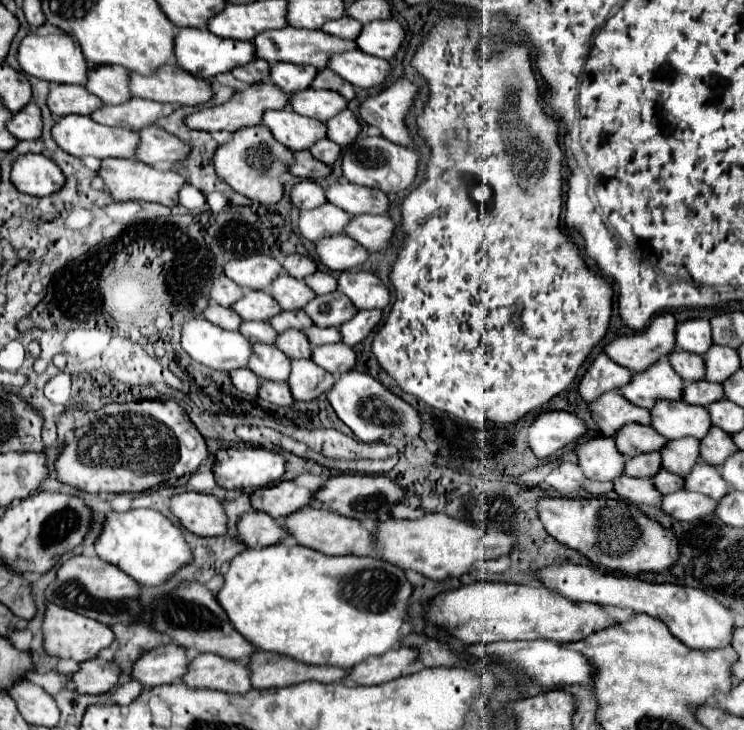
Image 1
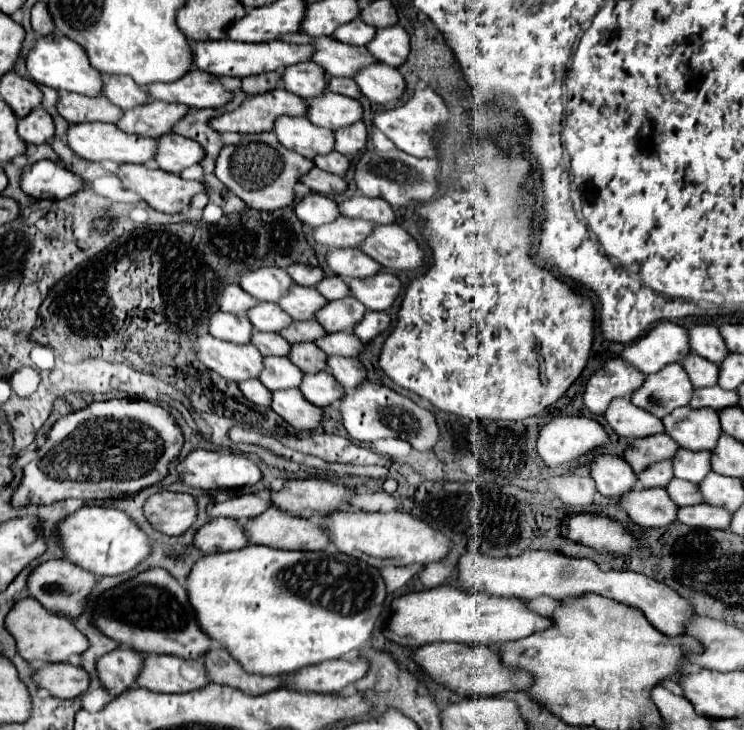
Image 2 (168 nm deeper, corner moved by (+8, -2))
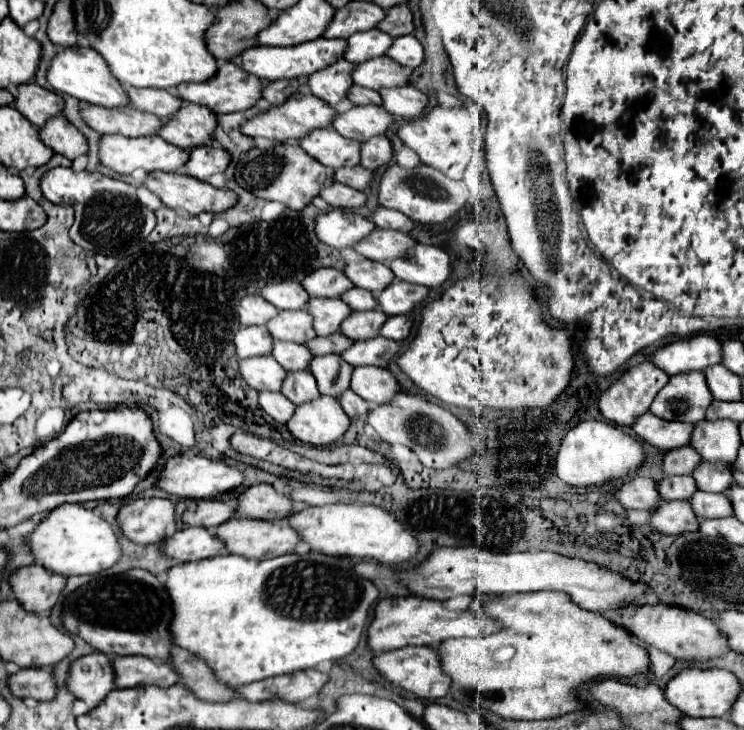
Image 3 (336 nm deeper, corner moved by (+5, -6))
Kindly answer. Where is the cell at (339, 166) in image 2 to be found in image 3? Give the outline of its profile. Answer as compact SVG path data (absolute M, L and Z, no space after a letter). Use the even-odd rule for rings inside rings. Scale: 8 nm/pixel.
M344 166L344 168L336 168L334 170L334 180L340 184L346 184L350 188L358 188L364 190L370 186L372 180L372 172L362 168L362 166Z

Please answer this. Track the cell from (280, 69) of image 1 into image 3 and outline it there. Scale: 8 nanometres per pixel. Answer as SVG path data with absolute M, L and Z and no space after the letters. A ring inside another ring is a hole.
M340 58L336 64L310 74L308 76L310 92L316 98L324 100L326 104L336 106L352 86L352 78L348 78L348 66L352 66L352 62Z

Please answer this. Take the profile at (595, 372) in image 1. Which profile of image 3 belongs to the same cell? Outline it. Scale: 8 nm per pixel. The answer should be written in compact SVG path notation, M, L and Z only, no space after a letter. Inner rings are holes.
M642 362L642 364L626 370L626 372L622 374L622 378L618 378L616 382L612 382L610 388L602 392L602 396L600 396L600 400L598 400L600 414L602 414L606 420L610 420L610 422L614 422L614 424L618 424L618 426L632 426L632 422L634 422L634 418L636 418L638 414L648 412L648 406L652 404L652 400L654 400L654 396L658 394L658 390L666 386L668 378L670 378L668 374L664 374L664 372L662 372L660 368L656 368L656 366L650 366L650 362Z

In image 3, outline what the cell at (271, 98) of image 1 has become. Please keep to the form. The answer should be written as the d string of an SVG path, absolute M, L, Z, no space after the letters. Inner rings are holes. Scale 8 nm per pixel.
M292 94L284 104L280 106L272 106L270 110L254 116L252 120L244 122L240 126L240 132L244 132L246 136L264 136L270 140L278 140L278 142L294 142L298 138L302 138L304 134L312 132L312 128L328 128L332 124L332 114L336 114L336 110L332 110L326 102L320 102L316 96L308 94Z

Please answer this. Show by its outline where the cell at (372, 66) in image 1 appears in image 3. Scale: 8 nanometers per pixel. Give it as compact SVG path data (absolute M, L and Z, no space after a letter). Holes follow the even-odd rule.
M394 86L394 88L380 88L382 108L386 108L392 116L400 118L414 118L420 116L428 98L414 86Z

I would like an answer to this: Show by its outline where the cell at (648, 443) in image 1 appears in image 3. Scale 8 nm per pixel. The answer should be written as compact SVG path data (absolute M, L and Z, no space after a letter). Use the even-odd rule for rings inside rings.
M682 446L664 452L662 456L662 472L666 476L690 476L692 470L700 464L700 454L692 446Z

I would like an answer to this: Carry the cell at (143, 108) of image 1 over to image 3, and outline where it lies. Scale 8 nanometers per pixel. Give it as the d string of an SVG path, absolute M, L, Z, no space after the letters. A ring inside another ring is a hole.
M184 104L180 110L162 122L158 136L174 146L188 150L196 144L210 142L208 134L216 126L216 116L210 114L208 108L198 104Z

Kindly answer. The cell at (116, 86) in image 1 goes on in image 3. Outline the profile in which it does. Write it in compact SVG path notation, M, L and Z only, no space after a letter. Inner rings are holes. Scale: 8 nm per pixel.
M126 86L126 94L128 94L132 108L136 108L140 112L156 114L162 120L168 118L168 114L174 114L182 104L180 98L176 98L172 92L160 90L160 88Z

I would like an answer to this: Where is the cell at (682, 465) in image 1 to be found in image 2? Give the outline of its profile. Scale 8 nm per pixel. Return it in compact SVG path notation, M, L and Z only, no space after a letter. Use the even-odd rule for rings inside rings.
M681 448L673 458L673 468L675 468L675 478L699 484L705 478L705 474L711 472L711 452L709 450L693 452Z

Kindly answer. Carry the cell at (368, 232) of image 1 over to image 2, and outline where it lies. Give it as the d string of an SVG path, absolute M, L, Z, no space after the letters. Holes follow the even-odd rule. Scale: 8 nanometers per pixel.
M397 224L377 226L373 234L363 242L361 250L391 270L407 272L425 264L425 252L419 242Z

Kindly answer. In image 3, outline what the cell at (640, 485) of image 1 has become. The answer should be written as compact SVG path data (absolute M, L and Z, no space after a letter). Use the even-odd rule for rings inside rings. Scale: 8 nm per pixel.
M660 500L656 510L650 512L648 524L660 534L682 534L698 530L698 518L684 500L676 502Z

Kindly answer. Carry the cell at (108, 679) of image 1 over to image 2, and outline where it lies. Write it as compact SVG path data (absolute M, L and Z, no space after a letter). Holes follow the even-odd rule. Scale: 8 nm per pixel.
M43 664L33 672L33 682L39 688L49 690L55 698L77 698L89 686L89 676L85 670L73 664Z

